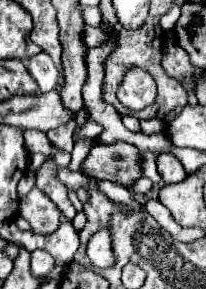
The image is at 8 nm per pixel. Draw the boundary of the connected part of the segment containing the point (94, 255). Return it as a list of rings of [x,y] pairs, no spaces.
[[[100,228],[90,242],[88,242],[88,258],[96,268],[112,268],[114,266],[114,250],[112,250],[112,240],[110,240],[110,230]]]

